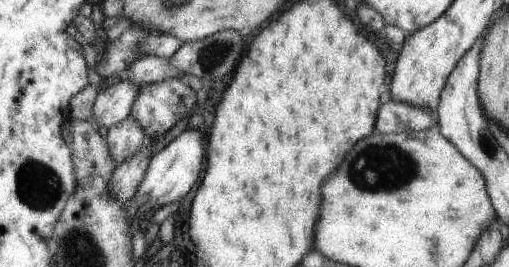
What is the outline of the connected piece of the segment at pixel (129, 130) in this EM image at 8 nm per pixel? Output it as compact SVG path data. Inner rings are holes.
M131 116L120 124L108 128L107 141L118 165L137 153L138 149L143 147L144 139L145 130Z

